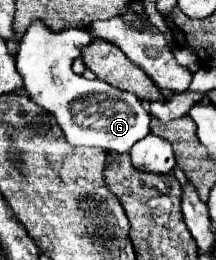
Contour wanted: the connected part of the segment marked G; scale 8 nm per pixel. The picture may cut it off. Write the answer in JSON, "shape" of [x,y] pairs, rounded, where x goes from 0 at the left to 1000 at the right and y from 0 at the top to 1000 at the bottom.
{"shape":[[[157,81],[83,165],[74,258],[139,381],[259,450],[324,558],[463,565],[537,588],[602,581],[630,542],[694,512],[694,442],[657,388],[620,358],[556,350],[463,304],[407,312],[333,273],[333,242],[375,215],[375,185],[426,158],[398,112],[259,127],[213,104],[194,81]]]}

